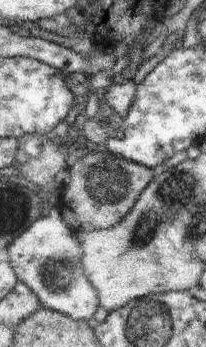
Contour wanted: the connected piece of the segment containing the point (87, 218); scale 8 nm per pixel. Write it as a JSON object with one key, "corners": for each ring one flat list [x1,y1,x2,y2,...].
{"corners":[[103,147,77,160,71,169,71,176,68,185,62,187,54,209,60,209,66,227,80,232,110,228,122,221,146,189,146,183,154,179,150,168,109,153]]}

